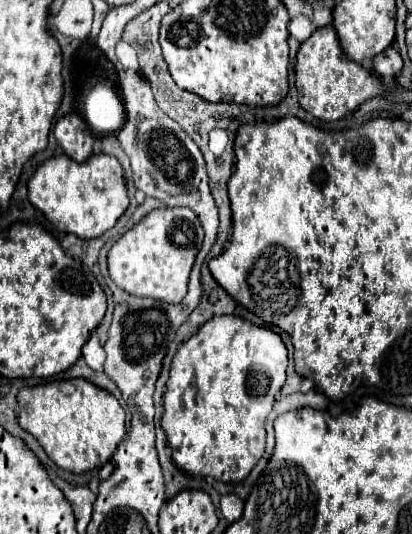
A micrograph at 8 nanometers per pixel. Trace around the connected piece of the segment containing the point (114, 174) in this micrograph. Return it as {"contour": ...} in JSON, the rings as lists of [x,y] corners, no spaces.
{"contour":[[[65,154],[53,156],[37,168],[27,190],[31,204],[39,208],[53,226],[85,240],[99,238],[113,228],[129,206],[123,168],[119,160],[109,154],[93,154],[85,162],[73,162],[73,158]]]}

